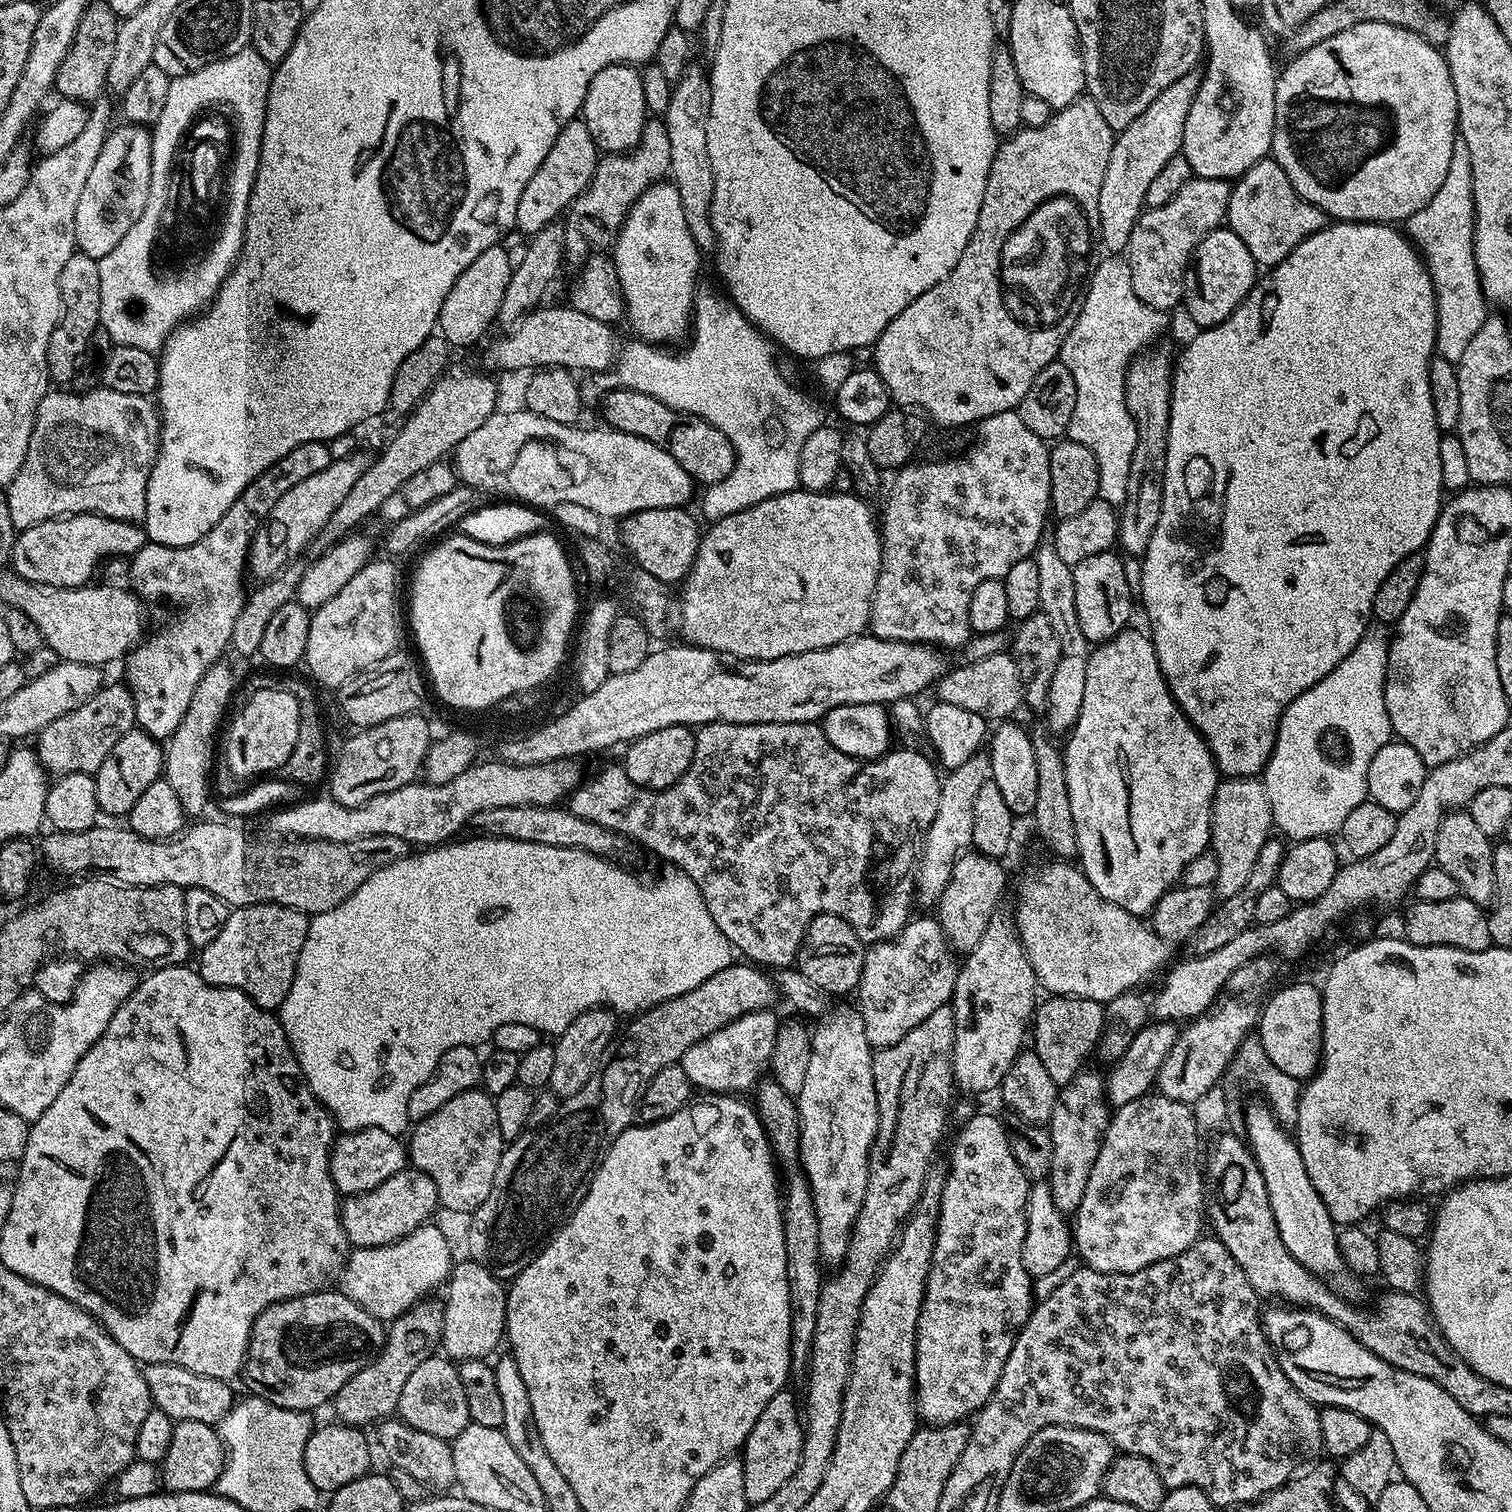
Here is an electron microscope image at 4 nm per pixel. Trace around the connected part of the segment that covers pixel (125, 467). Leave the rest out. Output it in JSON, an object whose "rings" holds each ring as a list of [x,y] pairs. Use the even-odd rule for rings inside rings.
{"rings":[[[97,386],[93,392],[56,392],[49,390],[38,402],[30,446],[18,474],[6,489],[10,522],[23,530],[62,516],[94,512],[115,520],[143,521],[146,486],[156,465],[160,443],[160,414],[148,396],[118,394]]]}

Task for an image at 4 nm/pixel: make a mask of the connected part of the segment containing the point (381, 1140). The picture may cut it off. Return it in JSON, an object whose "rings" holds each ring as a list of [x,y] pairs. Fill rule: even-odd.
{"rings":[[[359,1128],[357,1132],[344,1132],[337,1135],[332,1141],[332,1153],[328,1155],[330,1174],[336,1191],[345,1195],[358,1195],[382,1186],[386,1178],[394,1178],[394,1174],[401,1172],[410,1160],[405,1141],[400,1139],[401,1137],[395,1132],[377,1128]]]}

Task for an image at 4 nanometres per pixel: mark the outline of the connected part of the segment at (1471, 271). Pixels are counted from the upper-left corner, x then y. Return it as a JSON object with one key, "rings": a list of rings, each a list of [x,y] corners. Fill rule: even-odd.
{"rings":[[[1457,137],[1445,181],[1430,202],[1405,221],[1404,230],[1428,268],[1436,298],[1436,352],[1459,363],[1470,339],[1488,317],[1488,301],[1481,288],[1474,258],[1473,168],[1464,139]]]}

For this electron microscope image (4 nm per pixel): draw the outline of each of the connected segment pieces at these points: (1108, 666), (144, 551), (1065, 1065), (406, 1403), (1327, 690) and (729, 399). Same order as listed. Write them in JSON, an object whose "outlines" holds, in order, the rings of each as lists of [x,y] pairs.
{"outlines":[[[[1129,626],[1114,638],[1097,644],[1088,653],[1086,666],[1086,691],[1082,698],[1082,710],[1078,714],[1078,722],[1067,737],[1068,745],[1063,745],[1064,769],[1066,770],[1066,790],[1070,798],[1070,814],[1074,814],[1074,830],[1076,831],[1076,856],[1084,876],[1098,890],[1098,894],[1106,902],[1114,902],[1122,910],[1132,916],[1147,917],[1152,907],[1167,892],[1177,887],[1183,877],[1186,866],[1194,862],[1202,853],[1209,851],[1212,839],[1212,803],[1216,797],[1216,787],[1220,785],[1221,773],[1216,767],[1216,760],[1208,748],[1208,742],[1200,735],[1198,729],[1185,718],[1184,712],[1176,705],[1176,699],[1168,689],[1166,678],[1158,666],[1158,654],[1152,645],[1152,637],[1147,631],[1135,632]]],[[[323,440],[294,446],[286,458],[274,462],[270,470],[249,484],[234,506],[230,506],[230,510],[226,510],[222,519],[205,536],[198,538],[198,542],[190,546],[145,542],[130,557],[129,564],[132,565],[128,568],[127,583],[141,601],[165,600],[184,608],[169,628],[162,629],[148,641],[145,639],[126,656],[126,686],[134,698],[137,725],[146,734],[158,741],[167,741],[174,730],[178,730],[178,722],[186,718],[190,698],[194,698],[202,674],[223,657],[220,655],[224,651],[229,651],[234,622],[246,599],[244,576],[248,547],[260,525],[268,519],[270,510],[274,510],[274,502],[278,502],[290,486],[298,486],[298,482],[310,478],[310,474],[318,474],[318,470],[326,470],[326,466],[332,464],[334,453],[328,448],[331,447]]],[[[1055,994],[1047,997],[1048,1001],[1041,1003],[1034,1013],[1034,1019],[1030,1024],[1030,1044],[1041,1059],[1042,1065],[1056,1085],[1068,1084],[1085,1067],[1084,1059],[1097,1051],[1100,1038],[1104,1030],[1105,1005],[1098,1000],[1087,1000],[1077,996],[1057,996]]],[[[433,1354],[426,1358],[426,1362],[421,1362],[414,1369],[414,1374],[406,1378],[398,1416],[410,1426],[414,1426],[414,1430],[422,1430],[422,1434],[434,1434],[434,1438],[442,1438],[449,1442],[455,1440],[470,1423],[459,1367],[451,1359],[440,1354]]],[[[1379,622],[1369,623],[1368,628],[1362,634],[1362,638],[1358,642],[1358,646],[1354,646],[1354,650],[1350,650],[1350,654],[1346,654],[1346,658],[1342,658],[1342,662],[1338,662],[1338,666],[1334,666],[1334,670],[1330,670],[1330,674],[1326,674],[1326,678],[1322,678],[1314,686],[1310,686],[1310,690],[1306,690],[1302,694],[1298,694],[1298,698],[1294,698],[1294,702],[1290,702],[1287,710],[1280,715],[1280,724],[1276,728],[1276,744],[1272,748],[1272,756],[1268,760],[1268,764],[1264,767],[1262,773],[1262,783],[1266,790],[1266,798],[1270,802],[1270,810],[1272,811],[1272,822],[1277,829],[1281,828],[1285,832],[1283,835],[1289,841],[1299,842],[1301,840],[1309,840],[1310,838],[1332,838],[1339,833],[1342,822],[1346,822],[1346,817],[1350,815],[1350,810],[1354,810],[1354,806],[1358,806],[1362,801],[1369,799],[1367,788],[1367,771],[1370,768],[1371,759],[1382,746],[1393,739],[1392,723],[1386,714],[1386,698],[1384,697],[1384,675],[1388,669],[1388,646],[1390,643],[1389,625]]],[[[697,291],[692,315],[688,348],[672,352],[676,350],[661,350],[635,339],[623,341],[614,367],[599,380],[608,388],[604,390],[620,387],[641,392],[641,397],[662,402],[674,412],[701,416],[726,434],[736,451],[736,465],[722,482],[703,489],[704,516],[715,522],[771,496],[797,491],[802,446],[821,428],[822,420],[815,402],[799,392],[776,365],[768,337],[744,317],[731,298]]]]}

